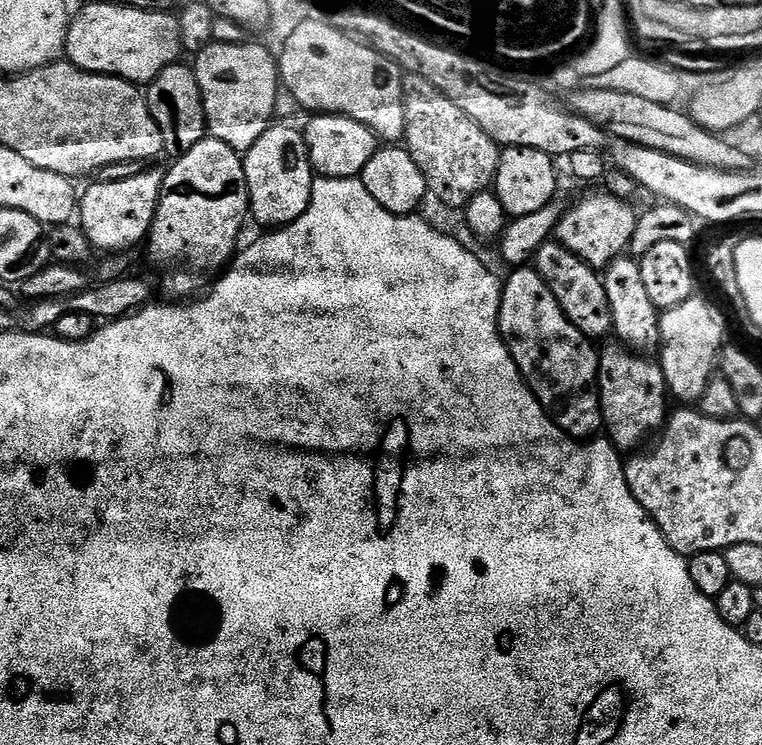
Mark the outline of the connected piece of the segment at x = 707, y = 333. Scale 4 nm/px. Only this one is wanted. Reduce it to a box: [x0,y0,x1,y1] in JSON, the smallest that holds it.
[658,294,728,406]

